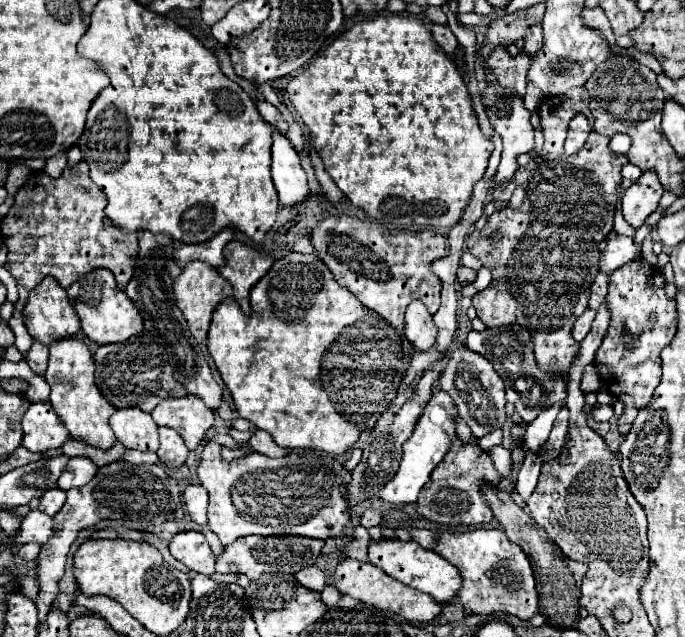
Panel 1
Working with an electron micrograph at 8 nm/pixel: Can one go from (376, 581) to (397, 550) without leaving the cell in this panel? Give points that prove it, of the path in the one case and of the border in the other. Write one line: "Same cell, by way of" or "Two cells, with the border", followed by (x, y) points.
Two cells, with the border (369, 562), (381, 568), (381, 571), (386, 572), (388, 576), (392, 576), (398, 582), (419, 590)

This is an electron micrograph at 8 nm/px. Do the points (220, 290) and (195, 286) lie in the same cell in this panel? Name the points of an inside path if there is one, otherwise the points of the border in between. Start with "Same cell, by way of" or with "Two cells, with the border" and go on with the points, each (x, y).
Same cell, by way of (207, 292)

